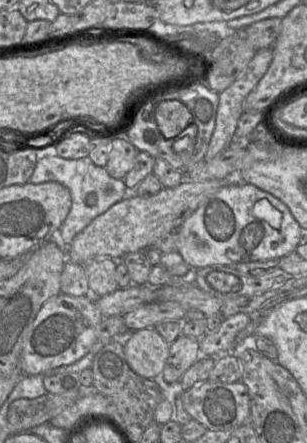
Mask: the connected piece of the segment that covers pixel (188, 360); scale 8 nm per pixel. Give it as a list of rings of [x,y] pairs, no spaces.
[[[180,335],[169,347],[160,380],[170,384],[178,382],[183,374],[202,356],[199,350],[199,338]]]

